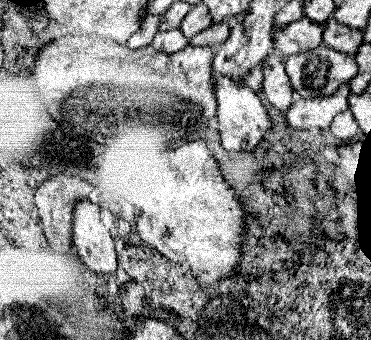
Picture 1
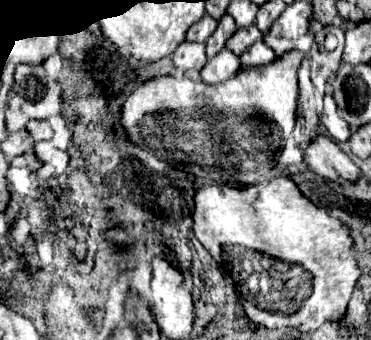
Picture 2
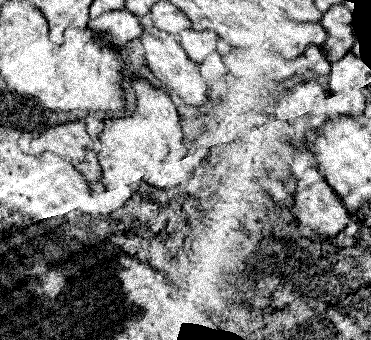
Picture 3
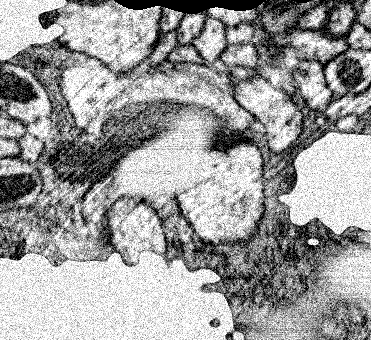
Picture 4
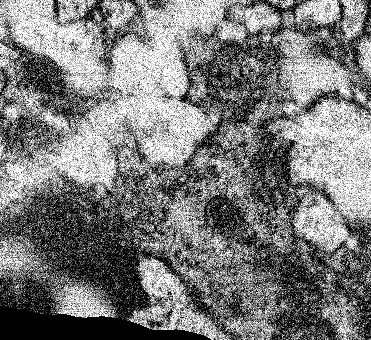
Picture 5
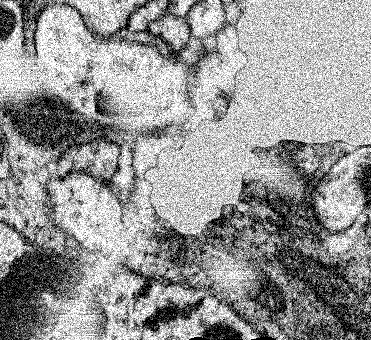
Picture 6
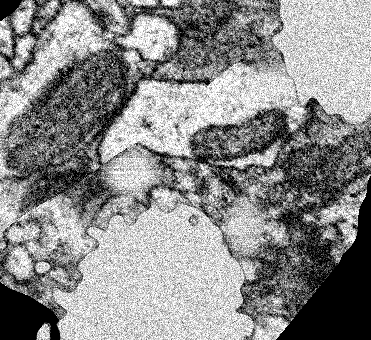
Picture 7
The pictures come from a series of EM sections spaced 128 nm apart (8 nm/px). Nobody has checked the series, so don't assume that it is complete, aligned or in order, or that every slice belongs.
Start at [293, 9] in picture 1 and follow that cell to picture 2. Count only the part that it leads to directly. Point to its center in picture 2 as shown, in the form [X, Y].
[325, 64]

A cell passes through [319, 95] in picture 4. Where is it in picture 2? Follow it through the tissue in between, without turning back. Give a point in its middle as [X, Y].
[339, 129]

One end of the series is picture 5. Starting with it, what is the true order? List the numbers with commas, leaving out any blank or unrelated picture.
5, 3, 6, 4, 1, 7, 2

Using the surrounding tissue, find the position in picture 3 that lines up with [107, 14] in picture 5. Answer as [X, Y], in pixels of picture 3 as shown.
[90, 32]

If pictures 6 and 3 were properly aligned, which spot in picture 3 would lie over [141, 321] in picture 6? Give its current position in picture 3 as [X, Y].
[149, 313]

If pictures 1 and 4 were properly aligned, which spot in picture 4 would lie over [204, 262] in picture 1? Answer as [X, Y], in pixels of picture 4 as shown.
[262, 272]

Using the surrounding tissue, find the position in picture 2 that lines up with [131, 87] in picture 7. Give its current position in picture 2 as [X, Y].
[260, 175]

